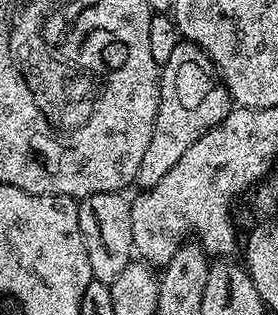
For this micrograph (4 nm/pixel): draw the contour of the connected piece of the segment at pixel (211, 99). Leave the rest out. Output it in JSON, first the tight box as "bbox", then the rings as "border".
{"bbox":[135,42,230,189],"border":[[[181,42],[174,46],[174,54],[170,54],[170,62],[162,65],[160,74],[160,101],[158,114],[154,122],[154,134],[150,134],[150,146],[146,146],[146,154],[142,157],[142,166],[138,166],[135,183],[141,189],[152,188],[162,177],[178,163],[178,158],[202,138],[230,111],[228,88],[220,79],[220,71],[214,62],[196,44]]]}

